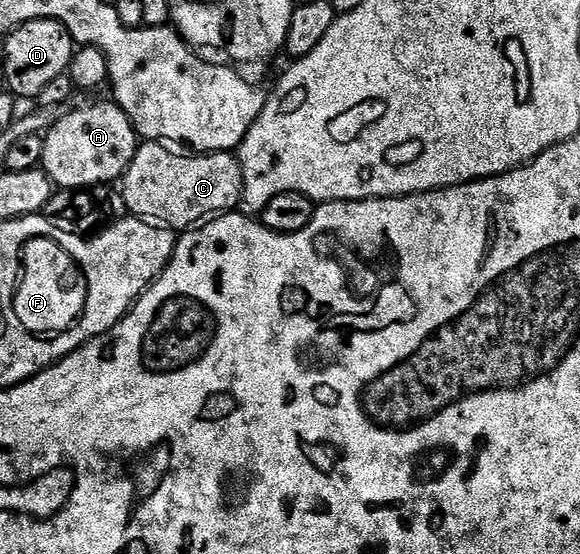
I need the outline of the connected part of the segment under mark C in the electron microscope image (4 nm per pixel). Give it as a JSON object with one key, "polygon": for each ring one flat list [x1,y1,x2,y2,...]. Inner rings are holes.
{"polygon":[[141,142,130,167,120,180,123,201,131,216,151,220,174,231,187,231,213,215,235,210,241,206,244,196,244,172,240,160,233,152,214,154,180,155,170,151,163,142]]}

